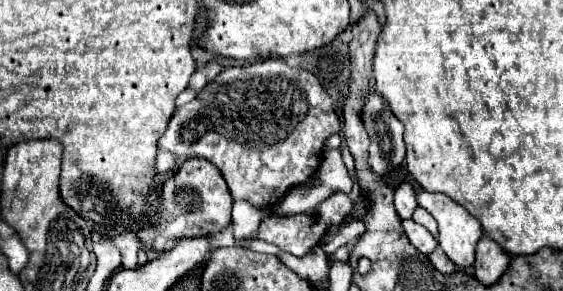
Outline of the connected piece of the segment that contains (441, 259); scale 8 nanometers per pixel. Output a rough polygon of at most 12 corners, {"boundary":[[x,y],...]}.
{"boundary":[[439,246],[429,254],[429,260],[439,272],[451,274],[457,266]]}

